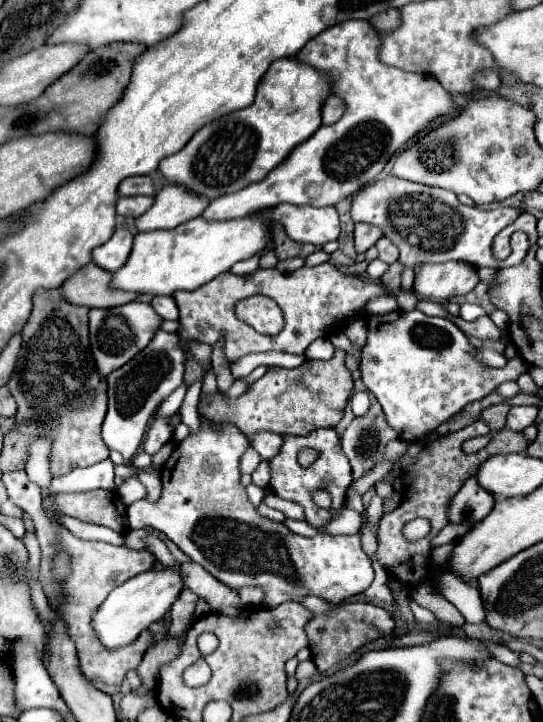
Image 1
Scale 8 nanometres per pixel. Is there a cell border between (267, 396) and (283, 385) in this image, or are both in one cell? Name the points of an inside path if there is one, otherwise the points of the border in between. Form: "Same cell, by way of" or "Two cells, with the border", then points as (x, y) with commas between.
Same cell, by way of (277, 390)

